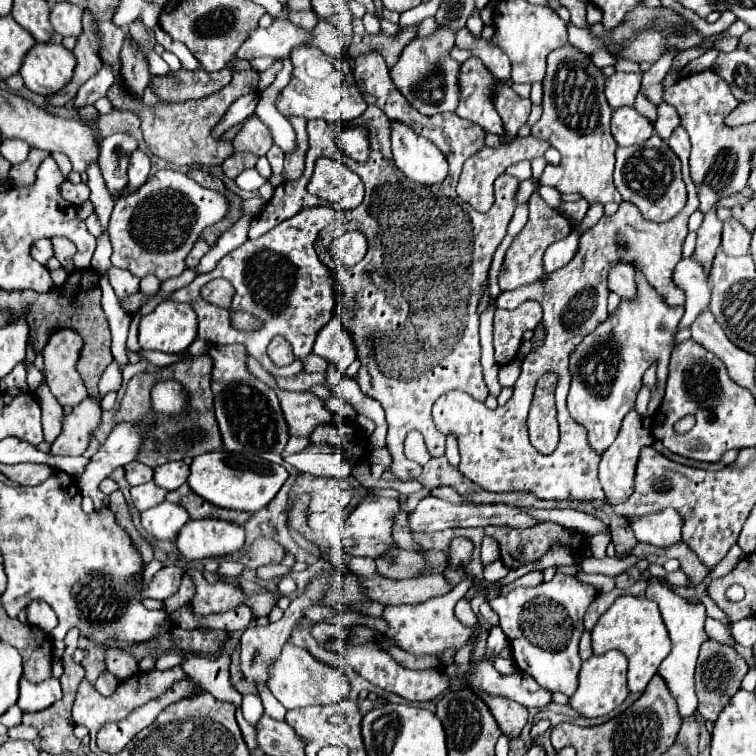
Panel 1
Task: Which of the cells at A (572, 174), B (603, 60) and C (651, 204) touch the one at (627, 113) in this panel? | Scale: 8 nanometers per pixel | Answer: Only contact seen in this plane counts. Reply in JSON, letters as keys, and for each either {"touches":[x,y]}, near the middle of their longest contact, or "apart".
{"A":{"touches":[611,130]},"B":"apart","C":{"touches":[638,144]}}

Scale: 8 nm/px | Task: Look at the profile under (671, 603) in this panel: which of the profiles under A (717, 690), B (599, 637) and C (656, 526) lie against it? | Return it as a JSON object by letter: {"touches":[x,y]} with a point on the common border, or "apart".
{"A":{"touches":[694,674]},"B":{"touches":[665,627]},"C":"apart"}

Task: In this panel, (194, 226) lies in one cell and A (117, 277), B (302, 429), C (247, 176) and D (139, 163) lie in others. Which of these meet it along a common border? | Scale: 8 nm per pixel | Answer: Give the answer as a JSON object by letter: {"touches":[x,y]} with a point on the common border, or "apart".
{"A":{"touches":[126,269]},"B":"apart","C":"apart","D":{"touches":[140,185]}}

